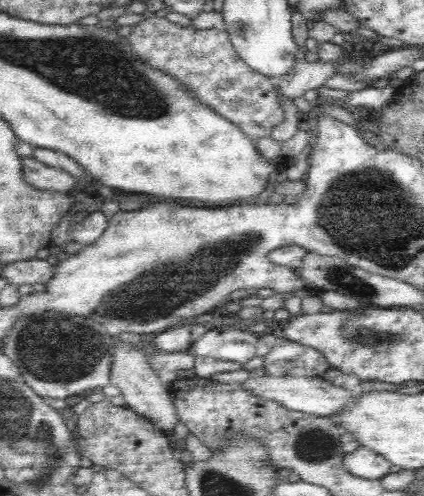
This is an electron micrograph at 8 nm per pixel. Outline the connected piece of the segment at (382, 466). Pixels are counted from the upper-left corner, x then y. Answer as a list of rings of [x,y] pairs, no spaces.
[[[360,446],[354,452],[345,454],[342,458],[342,465],[348,473],[368,480],[380,480],[389,473],[391,466],[383,456]]]

